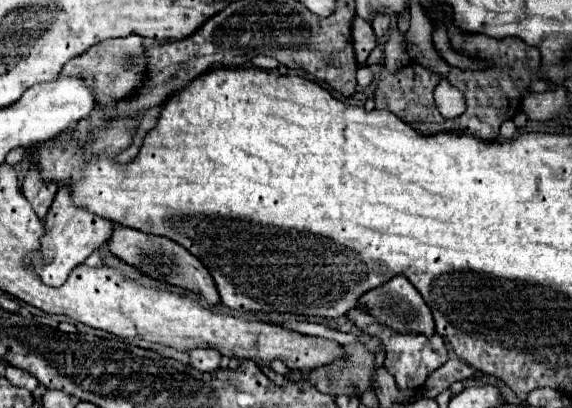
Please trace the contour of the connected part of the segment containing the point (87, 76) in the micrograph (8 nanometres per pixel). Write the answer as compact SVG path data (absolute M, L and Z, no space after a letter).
M136 34L100 42L100 44L92 46L90 50L86 50L84 54L80 54L78 58L70 60L62 68L62 74L66 74L66 76L84 78L90 84L90 88L94 88L96 102L106 104L106 106L110 106L110 102L114 104L116 100L130 96L134 92L134 88L138 88L144 72L146 72L146 50L142 48L142 38Z

